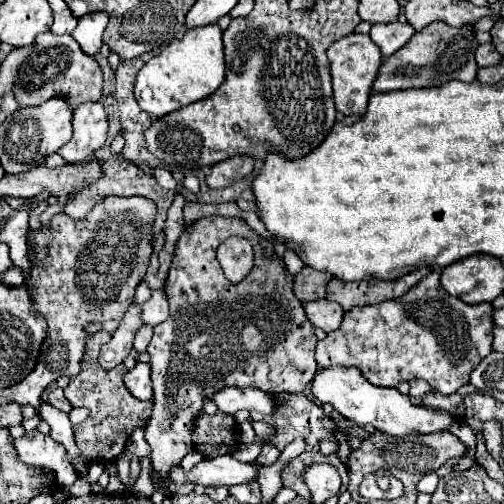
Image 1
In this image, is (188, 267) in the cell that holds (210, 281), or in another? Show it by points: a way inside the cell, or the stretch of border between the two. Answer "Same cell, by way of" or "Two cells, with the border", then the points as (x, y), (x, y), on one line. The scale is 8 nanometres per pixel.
Same cell, by way of (198, 278)

